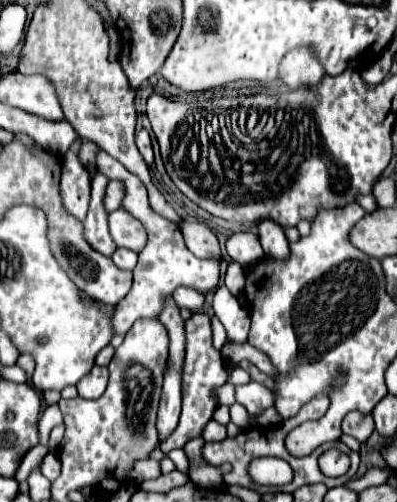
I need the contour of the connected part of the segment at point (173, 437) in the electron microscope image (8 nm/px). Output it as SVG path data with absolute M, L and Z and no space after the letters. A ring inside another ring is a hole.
M193 313L191 319L185 321L185 331L187 331L187 345L185 345L185 367L183 367L183 411L181 419L173 433L159 444L159 448L165 454L177 448L183 448L183 445L199 437L207 421L211 419L215 411L215 401L211 401L211 393L215 387L221 387L227 381L227 369L221 353L213 349L211 339L211 321L205 313Z

